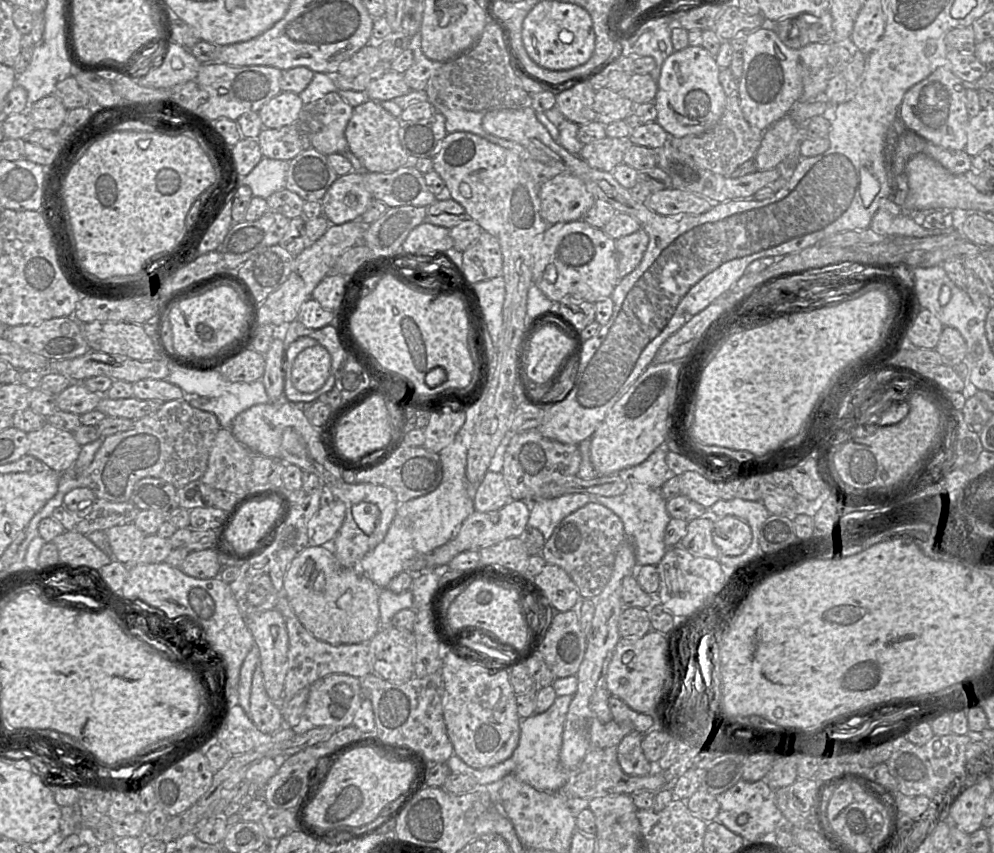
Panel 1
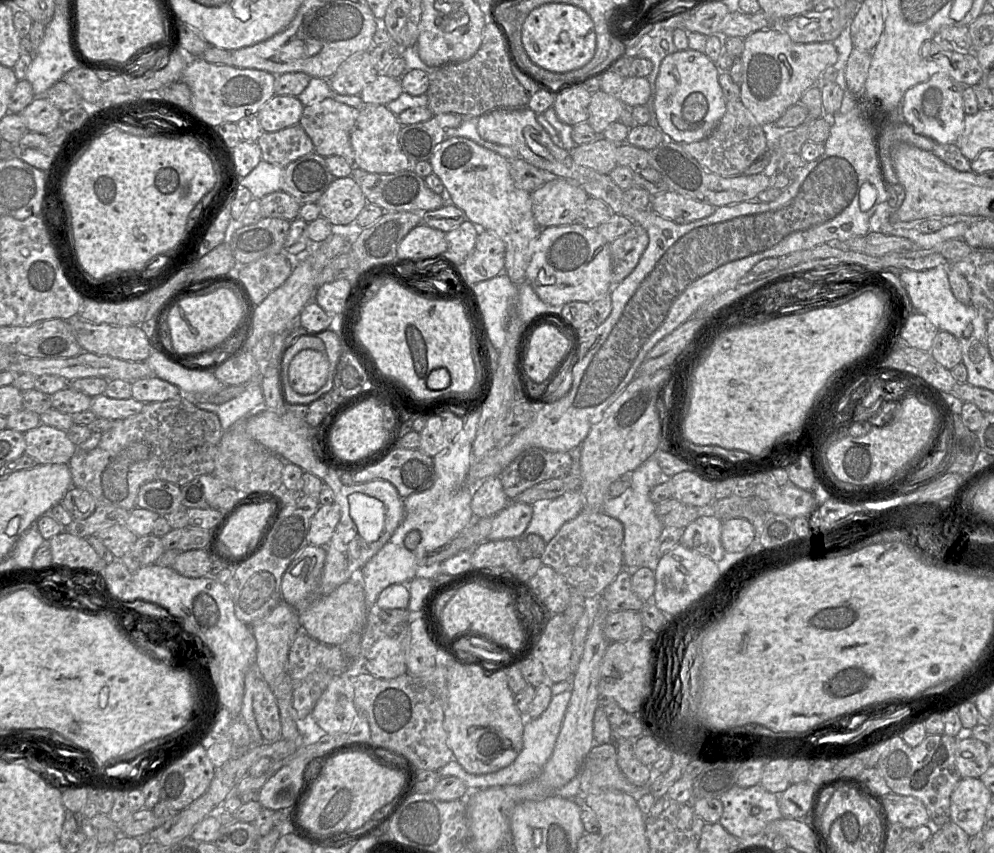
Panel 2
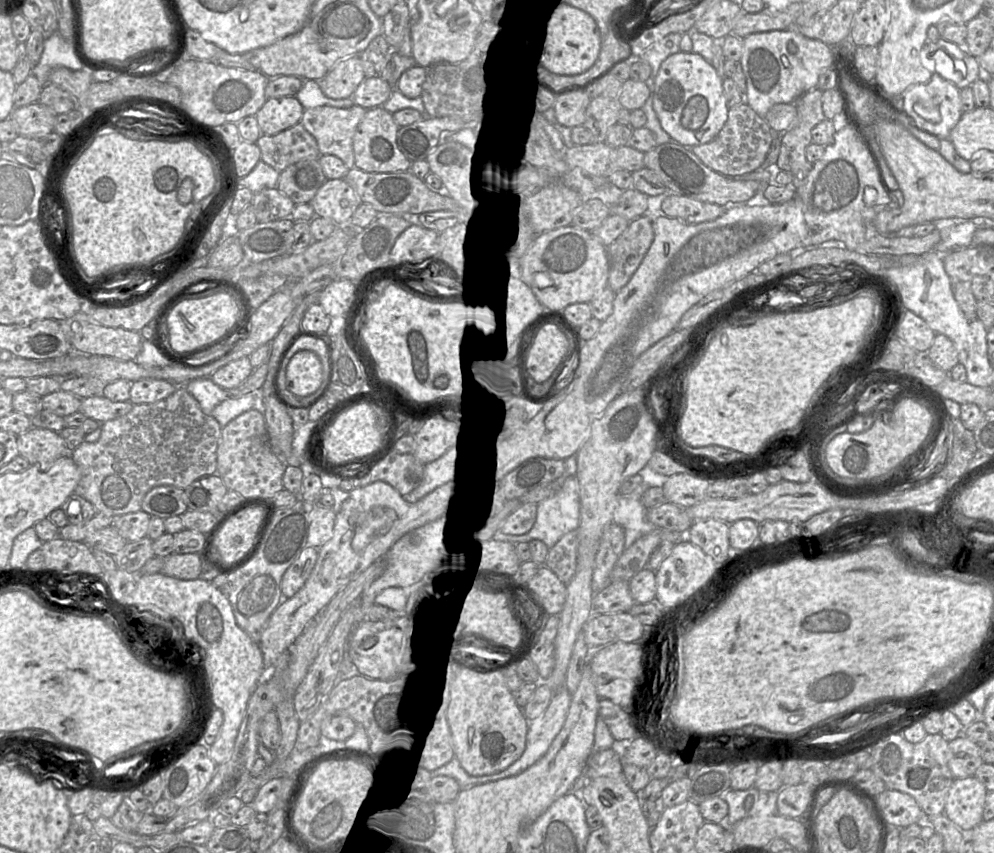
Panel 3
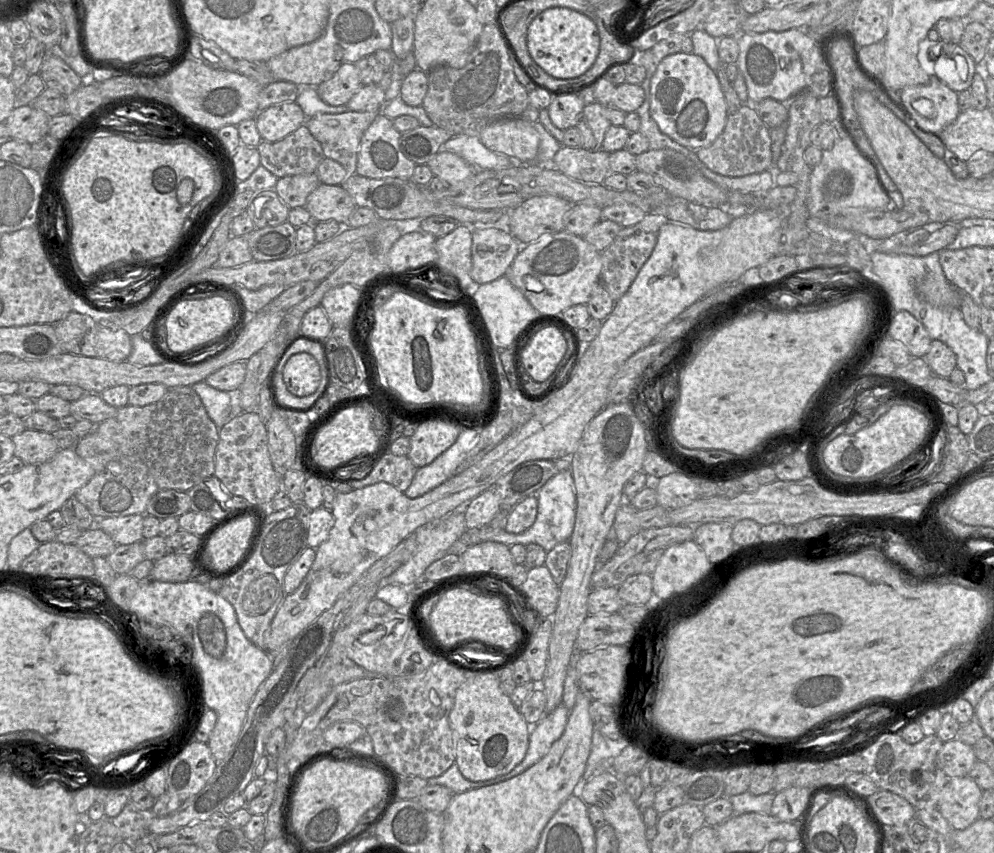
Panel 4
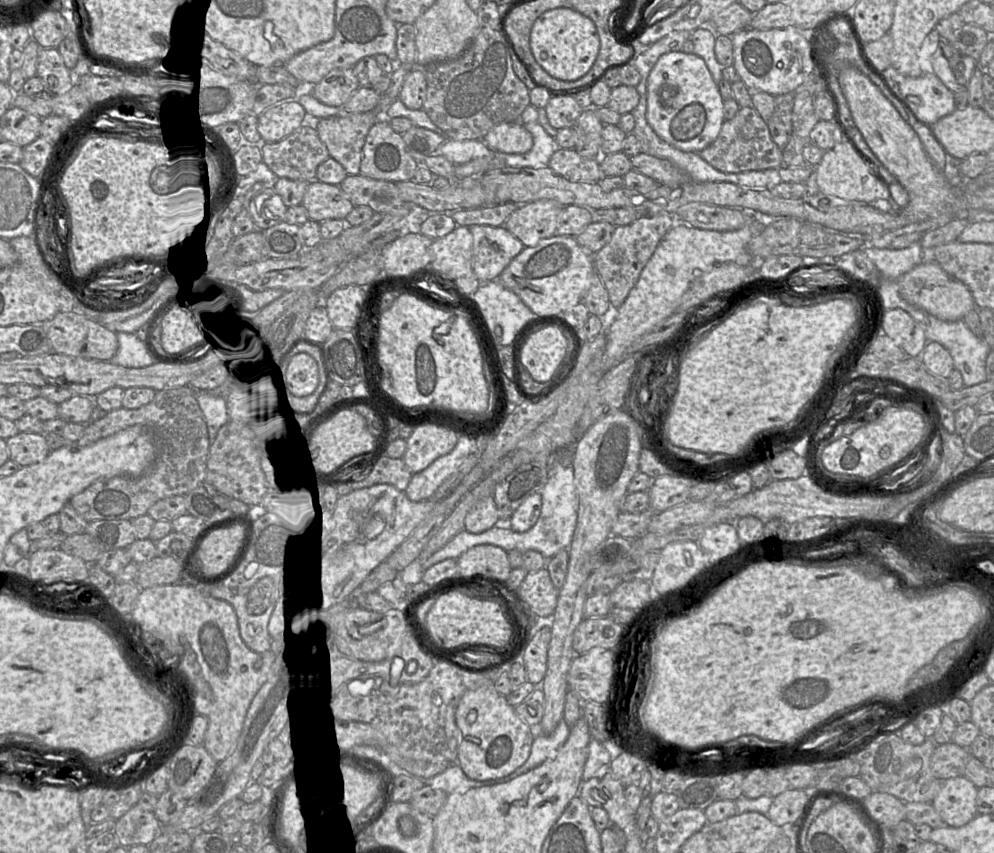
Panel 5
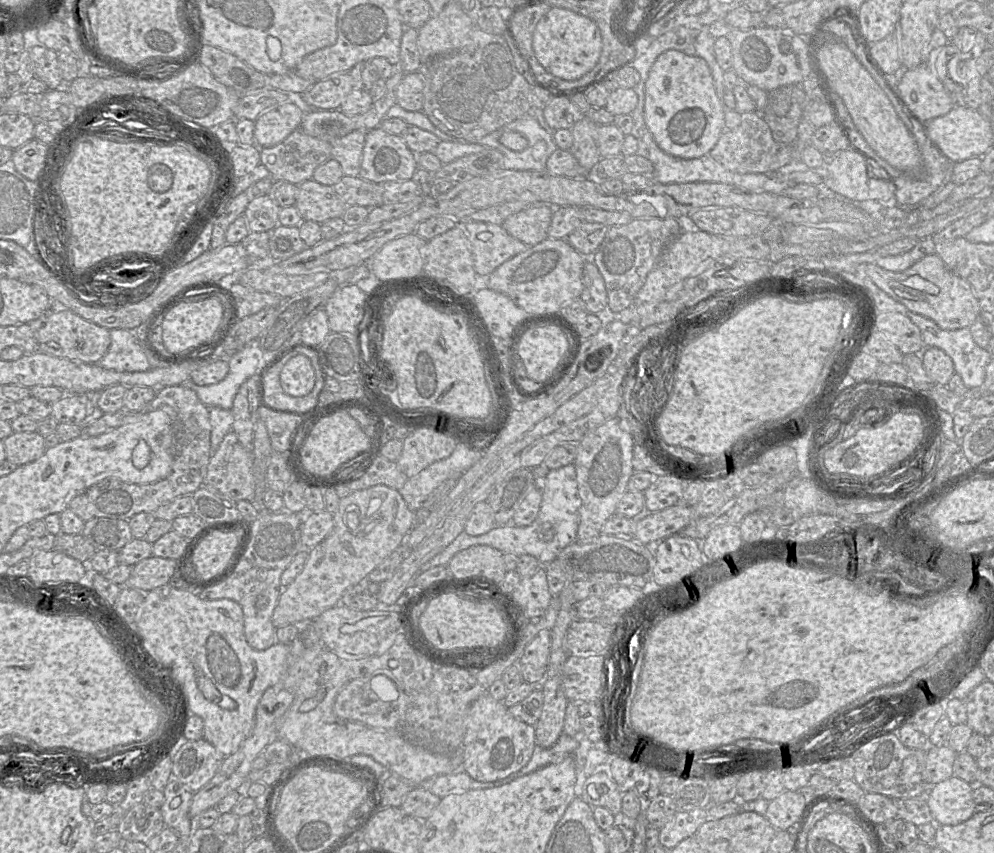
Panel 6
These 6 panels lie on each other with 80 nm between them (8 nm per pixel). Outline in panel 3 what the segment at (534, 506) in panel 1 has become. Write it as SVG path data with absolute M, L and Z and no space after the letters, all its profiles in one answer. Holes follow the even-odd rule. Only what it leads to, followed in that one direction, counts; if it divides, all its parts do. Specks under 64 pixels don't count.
M564 476L559 491L552 497L537 504L536 520L529 532L519 536L499 536L494 542L516 545L520 542L540 540L551 549L565 534L577 530L580 521L580 488L576 476Z

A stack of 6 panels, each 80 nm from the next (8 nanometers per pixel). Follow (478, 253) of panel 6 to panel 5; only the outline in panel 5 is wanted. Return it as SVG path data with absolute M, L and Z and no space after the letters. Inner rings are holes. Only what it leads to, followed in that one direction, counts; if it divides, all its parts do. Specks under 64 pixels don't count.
M473 225L468 228L473 237L472 268L480 283L498 280L502 271L525 247L504 226Z

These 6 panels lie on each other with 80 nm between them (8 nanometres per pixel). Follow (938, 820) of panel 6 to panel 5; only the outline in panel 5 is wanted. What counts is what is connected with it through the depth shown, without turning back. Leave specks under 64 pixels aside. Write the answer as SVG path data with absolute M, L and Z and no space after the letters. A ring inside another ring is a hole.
M965 776L942 781L932 805L943 821L952 827L961 827L977 814L978 787Z

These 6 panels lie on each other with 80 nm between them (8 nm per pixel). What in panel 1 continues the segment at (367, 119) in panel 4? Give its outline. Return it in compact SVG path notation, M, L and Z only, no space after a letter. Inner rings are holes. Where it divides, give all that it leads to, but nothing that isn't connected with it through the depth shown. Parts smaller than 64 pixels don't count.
M336 92L305 104L298 124L310 140L311 147L324 155L345 153L348 143L346 126L352 116L353 107Z

